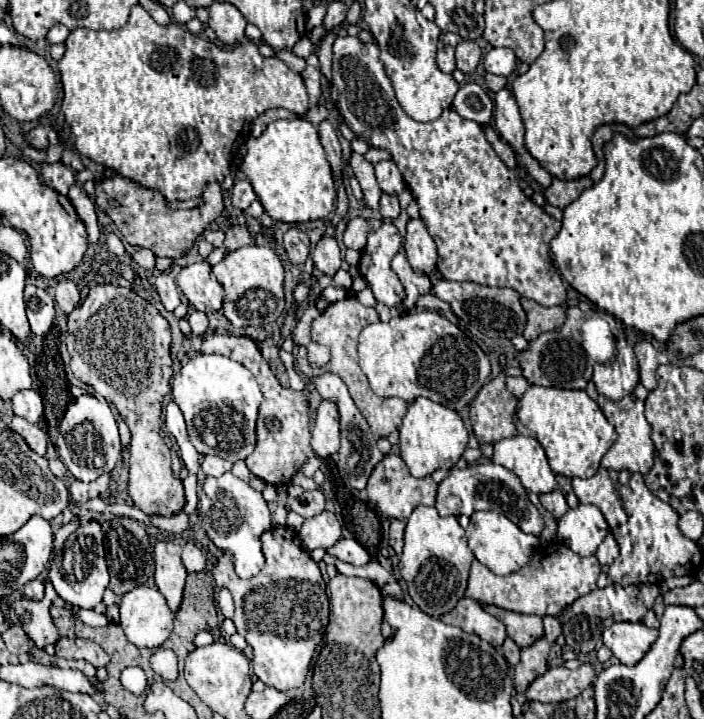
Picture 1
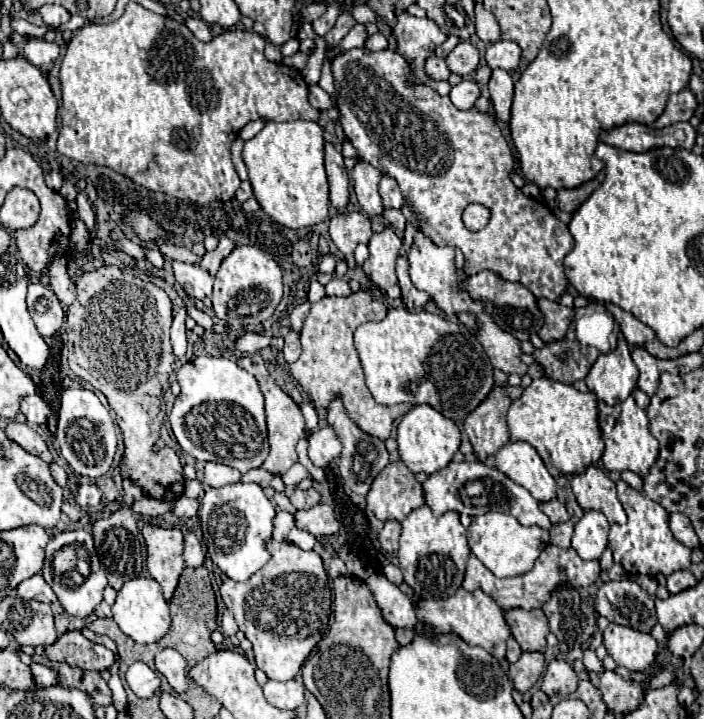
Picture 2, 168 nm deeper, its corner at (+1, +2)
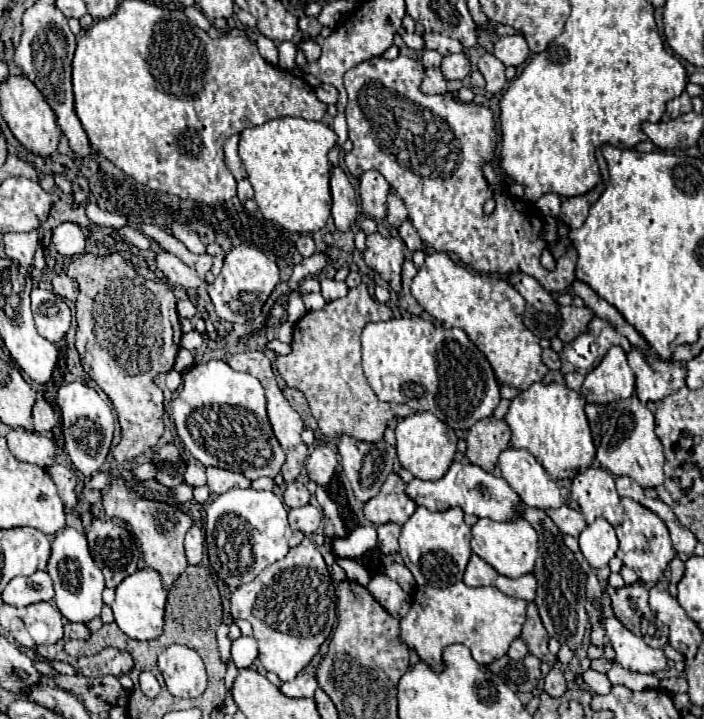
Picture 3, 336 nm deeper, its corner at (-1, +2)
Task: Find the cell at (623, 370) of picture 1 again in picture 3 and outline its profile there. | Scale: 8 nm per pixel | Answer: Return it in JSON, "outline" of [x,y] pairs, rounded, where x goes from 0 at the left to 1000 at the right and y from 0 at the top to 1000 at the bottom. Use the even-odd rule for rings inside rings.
{"outline":[[[869,483],[858,499],[852,502],[849,510],[844,510],[827,538],[824,538],[824,552],[830,552],[835,561],[872,561],[872,558],[881,558],[881,555],[892,555],[898,547],[901,547],[901,519],[898,513],[892,510],[892,502],[889,502],[889,491],[884,488],[884,483]]]}

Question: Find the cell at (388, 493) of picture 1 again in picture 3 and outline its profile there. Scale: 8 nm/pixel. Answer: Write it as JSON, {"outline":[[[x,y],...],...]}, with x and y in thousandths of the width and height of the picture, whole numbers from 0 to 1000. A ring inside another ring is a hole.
{"outline":[[[554,658],[540,686],[517,702],[520,722],[526,722],[534,730],[554,725],[574,730],[591,711],[591,700],[577,691],[574,677],[577,672],[563,658]]]}

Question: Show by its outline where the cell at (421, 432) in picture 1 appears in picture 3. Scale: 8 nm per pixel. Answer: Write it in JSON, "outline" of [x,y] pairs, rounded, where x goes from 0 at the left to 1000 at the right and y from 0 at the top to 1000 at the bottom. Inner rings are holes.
{"outline":[[[591,574],[585,580],[571,583],[560,599],[563,599],[565,641],[574,652],[580,652],[588,663],[599,669],[622,669],[634,661],[634,652],[639,650],[648,630],[651,608],[631,586],[625,586],[614,574]]]}

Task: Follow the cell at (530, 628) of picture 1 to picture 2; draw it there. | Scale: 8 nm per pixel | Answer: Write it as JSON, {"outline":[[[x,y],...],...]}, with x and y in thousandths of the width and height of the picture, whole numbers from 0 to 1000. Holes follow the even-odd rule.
{"outline":[[[722,847],[716,853],[719,866],[727,878],[727,886],[739,894],[741,905],[773,905],[776,903],[776,883],[778,883],[778,864],[773,864],[770,847]]]}

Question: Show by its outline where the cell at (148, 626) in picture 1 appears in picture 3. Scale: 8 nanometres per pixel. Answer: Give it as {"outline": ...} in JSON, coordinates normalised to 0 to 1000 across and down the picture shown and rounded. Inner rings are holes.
{"outline":[[[196,791],[165,816],[165,833],[159,839],[159,850],[168,872],[185,886],[196,892],[213,892],[230,883],[233,872],[233,841],[236,841],[236,819],[230,816],[227,800],[219,791]]]}

